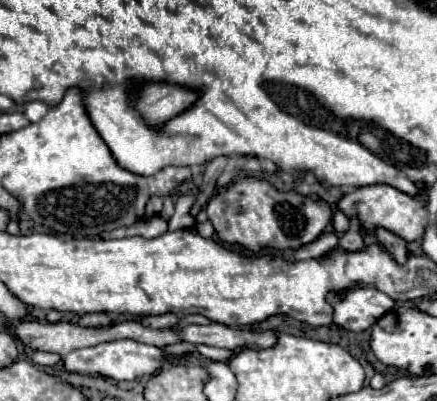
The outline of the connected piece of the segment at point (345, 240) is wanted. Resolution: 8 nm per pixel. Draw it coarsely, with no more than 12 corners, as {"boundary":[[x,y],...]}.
{"boundary":[[358,222],[340,236],[340,248],[352,252],[364,248]]}

